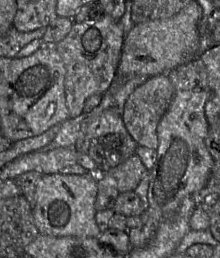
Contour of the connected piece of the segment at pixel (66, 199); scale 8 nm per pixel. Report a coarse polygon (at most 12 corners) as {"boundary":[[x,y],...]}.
{"boundary":[[46,174],[40,234],[94,237],[97,175]]}

